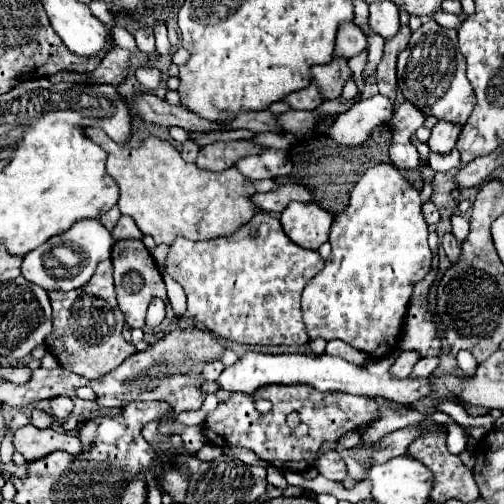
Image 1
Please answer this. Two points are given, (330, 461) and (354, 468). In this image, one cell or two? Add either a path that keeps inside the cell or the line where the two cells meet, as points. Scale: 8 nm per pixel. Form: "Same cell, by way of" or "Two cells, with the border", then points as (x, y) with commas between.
Two cells, with the border (335, 449), (336, 452), (339, 452), (341, 454), (342, 458), (344, 459), (344, 462), (347, 464), (347, 476), (345, 480), (342, 481)

